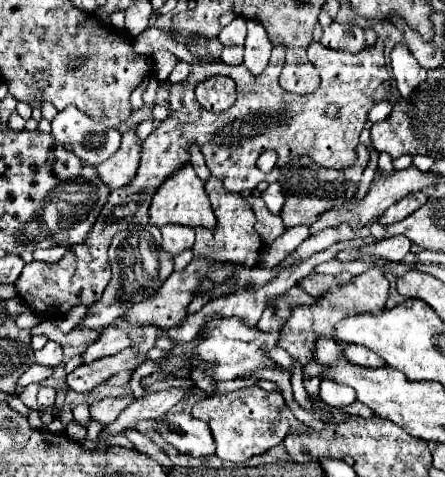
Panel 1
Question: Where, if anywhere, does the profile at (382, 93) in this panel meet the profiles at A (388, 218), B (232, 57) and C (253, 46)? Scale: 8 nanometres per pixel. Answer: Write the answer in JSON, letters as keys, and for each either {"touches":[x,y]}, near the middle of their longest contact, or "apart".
{"A":"apart","B":{"touches":[229,64]},"C":{"touches":[264,68]}}

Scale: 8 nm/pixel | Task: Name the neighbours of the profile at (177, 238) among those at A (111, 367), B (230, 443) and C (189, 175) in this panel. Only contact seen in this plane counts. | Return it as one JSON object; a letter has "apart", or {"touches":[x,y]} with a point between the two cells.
{"A":"apart","B":"apart","C":{"touches":[177,224]}}

